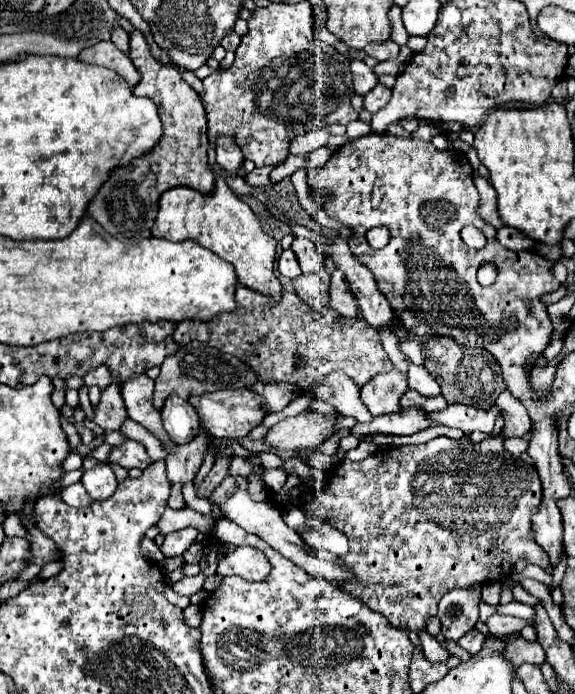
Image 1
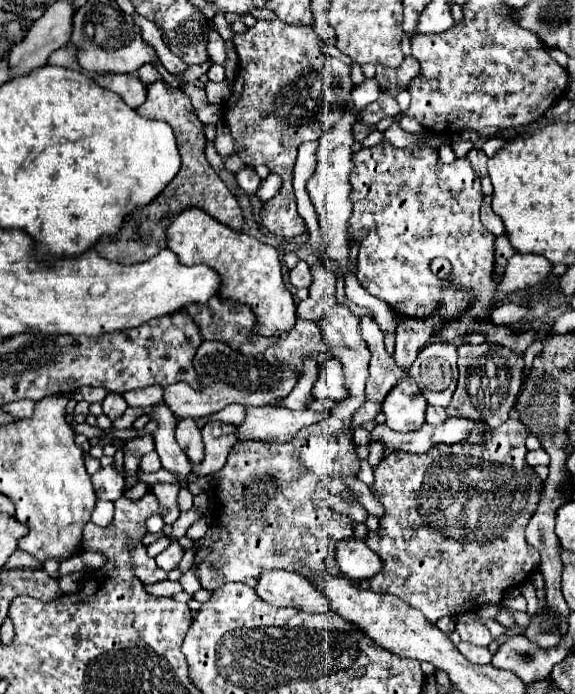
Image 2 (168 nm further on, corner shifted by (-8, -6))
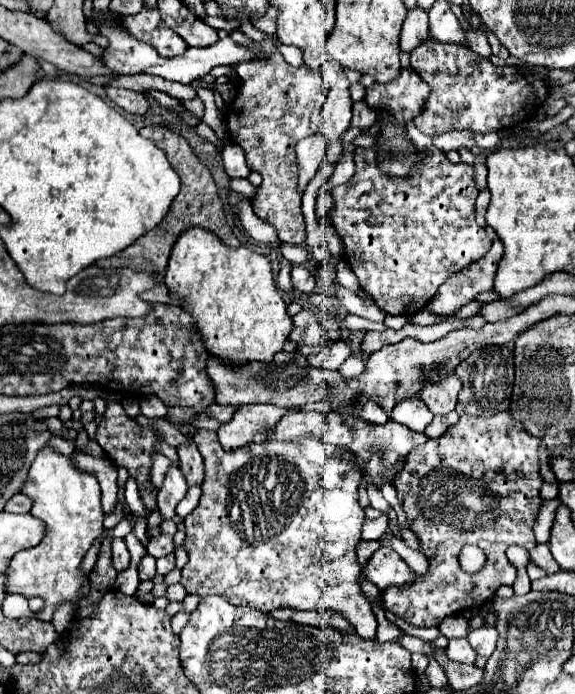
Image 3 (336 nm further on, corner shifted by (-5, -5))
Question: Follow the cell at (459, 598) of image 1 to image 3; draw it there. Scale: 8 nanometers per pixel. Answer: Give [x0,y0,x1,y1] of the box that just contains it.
[467,626,497,658]

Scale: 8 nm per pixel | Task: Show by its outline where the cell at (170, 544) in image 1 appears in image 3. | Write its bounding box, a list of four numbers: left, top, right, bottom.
[157,554,175,576]

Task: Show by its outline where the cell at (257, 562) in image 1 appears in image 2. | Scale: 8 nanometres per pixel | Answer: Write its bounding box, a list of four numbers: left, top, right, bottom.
[256,571,332,611]

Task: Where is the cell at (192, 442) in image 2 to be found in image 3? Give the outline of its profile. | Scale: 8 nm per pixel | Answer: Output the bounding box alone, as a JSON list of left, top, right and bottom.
[177,440,205,486]

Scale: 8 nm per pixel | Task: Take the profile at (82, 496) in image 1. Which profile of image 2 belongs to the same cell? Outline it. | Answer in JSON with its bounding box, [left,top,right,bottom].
[90,501,114,527]

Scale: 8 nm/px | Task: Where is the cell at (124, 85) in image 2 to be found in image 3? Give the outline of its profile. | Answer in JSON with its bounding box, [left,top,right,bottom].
[105,88,149,114]

